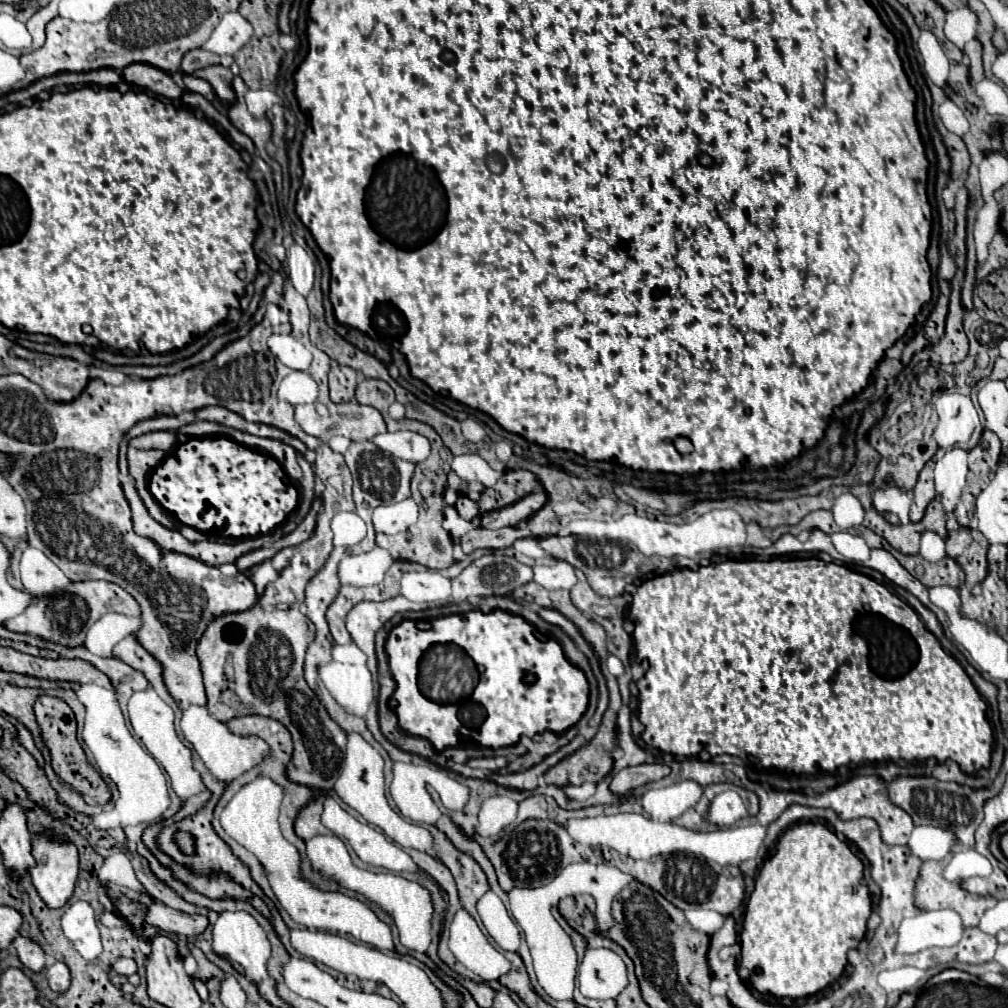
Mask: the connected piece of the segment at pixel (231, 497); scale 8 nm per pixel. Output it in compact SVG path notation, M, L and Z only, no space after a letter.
M223 436L191 438L179 444L153 472L149 490L181 524L231 538L267 534L297 506L297 490L275 458Z

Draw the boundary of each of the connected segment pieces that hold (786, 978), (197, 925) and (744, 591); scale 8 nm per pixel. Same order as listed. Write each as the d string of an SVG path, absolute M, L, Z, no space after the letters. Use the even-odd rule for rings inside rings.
M819 822L793 824L779 836L775 854L765 860L765 864L759 872L759 878L755 880L755 888L753 888L747 908L745 908L745 922L743 922L743 932L741 932L741 968L747 968L751 972L749 980L755 990L769 992L775 998L803 998L803 996L811 996L811 994L831 986L843 974L843 970L847 966L847 954L849 954L849 950L857 948L857 944L863 940L863 936L867 932L867 920L871 916L871 892L869 892L869 886L865 884L863 870L865 870L863 862L853 854L849 844L845 840L839 840L833 830L829 830L827 826L823 826Z
M153 902L147 910L147 922L165 930L165 932L173 932L179 936L199 936L207 930L209 920L205 916L199 914L185 914L179 910L173 910L161 902Z
M795 558L781 560L725 560L719 564L701 566L699 570L679 568L671 574L661 574L645 580L637 586L631 598L629 620L635 626L635 658L643 664L645 674L637 680L639 688L639 720L645 726L641 738L651 742L663 752L677 756L697 756L701 750L709 750L711 756L733 754L743 760L759 760L763 768L777 768L797 774L817 774L819 770L833 772L849 762L881 762L881 760L925 760L937 758L939 762L955 760L963 772L977 774L989 768L993 730L987 720L987 704L973 686L961 664L943 650L933 632L927 630L919 614L903 602L897 594L889 592L873 578L859 574L847 566L835 562L823 562L819 558Z

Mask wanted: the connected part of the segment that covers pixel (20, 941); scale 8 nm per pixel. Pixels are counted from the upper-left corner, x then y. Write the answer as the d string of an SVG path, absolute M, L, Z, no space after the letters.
M21 932L13 938L13 946L21 958L21 962L31 968L33 972L39 972L43 966L45 966L45 952L43 948L33 940L33 938L27 938L27 936L21 936Z

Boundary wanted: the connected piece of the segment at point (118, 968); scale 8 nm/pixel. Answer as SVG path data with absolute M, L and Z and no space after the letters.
M119 958L119 960L111 966L111 970L117 972L117 974L123 974L123 976L131 976L131 974L137 972L137 964L135 964L135 960L131 960L131 958Z

